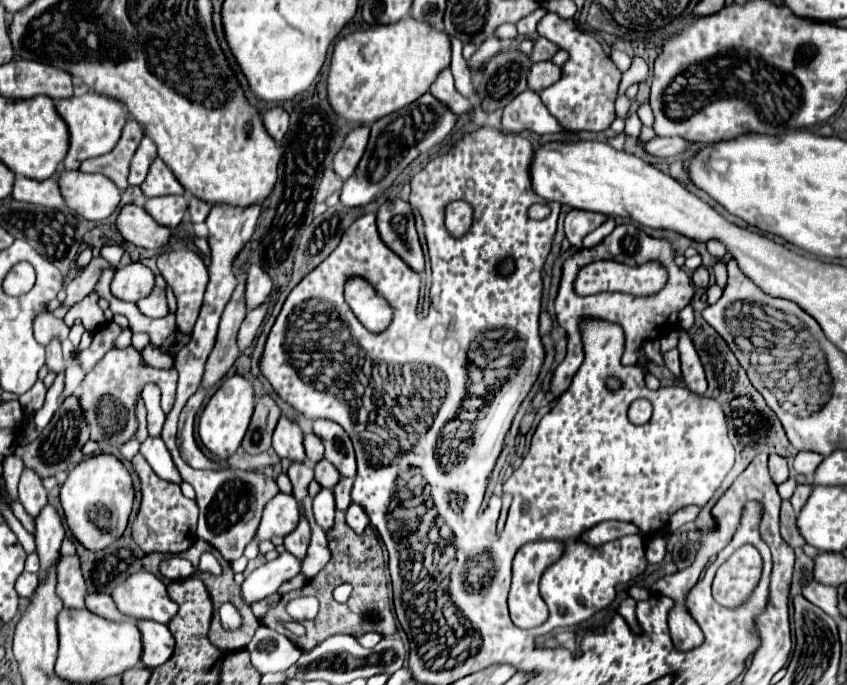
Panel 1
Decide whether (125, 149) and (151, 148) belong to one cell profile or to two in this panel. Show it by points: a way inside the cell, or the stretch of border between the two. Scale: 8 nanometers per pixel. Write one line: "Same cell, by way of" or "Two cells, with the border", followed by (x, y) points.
Two cells, with the border (130, 186), (128, 178), (131, 161), (141, 141), (146, 136)

